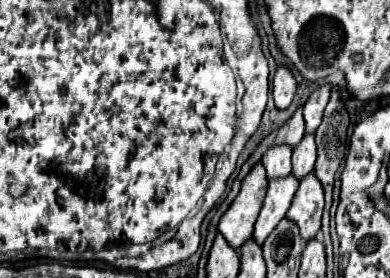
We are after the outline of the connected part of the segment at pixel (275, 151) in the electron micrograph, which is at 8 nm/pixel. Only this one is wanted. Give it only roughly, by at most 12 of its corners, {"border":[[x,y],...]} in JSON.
{"border":[[271,145],[263,155],[267,177],[291,173],[291,149]]}

